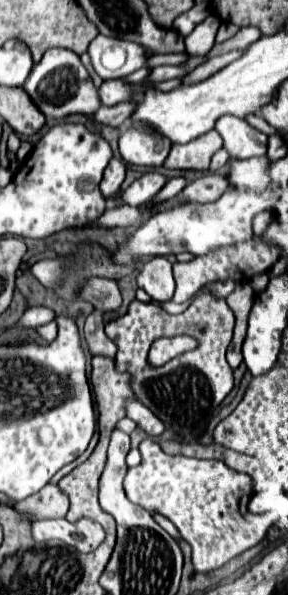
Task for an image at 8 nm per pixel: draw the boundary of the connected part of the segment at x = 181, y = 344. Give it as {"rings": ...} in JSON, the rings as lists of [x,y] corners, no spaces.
{"rings":[[[173,336],[173,338],[159,338],[153,342],[149,350],[149,364],[151,366],[163,366],[169,360],[181,356],[187,350],[195,350],[197,340],[191,336]]]}

